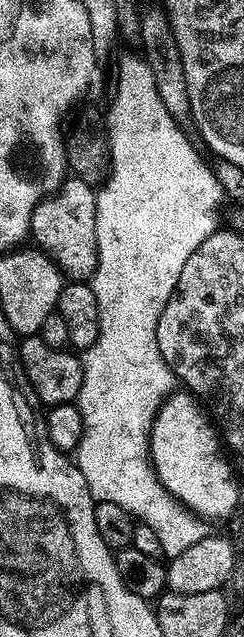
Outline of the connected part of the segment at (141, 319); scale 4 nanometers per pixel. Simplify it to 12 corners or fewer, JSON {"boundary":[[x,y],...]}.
{"boundary":[[105,122],[99,337],[73,462],[170,558],[209,528],[164,488],[157,324],[221,185]]}

